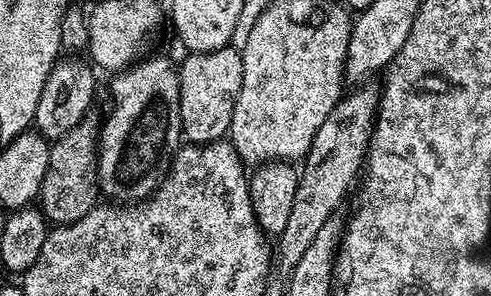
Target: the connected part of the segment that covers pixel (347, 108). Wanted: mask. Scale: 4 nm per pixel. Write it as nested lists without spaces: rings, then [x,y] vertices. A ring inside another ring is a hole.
[[[356,85],[352,92],[345,94],[336,108],[322,121],[316,130],[314,141],[299,168],[298,189],[294,197],[294,209],[290,209],[290,221],[286,221],[286,229],[278,237],[280,251],[274,255],[274,271],[288,277],[295,265],[301,260],[302,253],[318,234],[318,229],[326,221],[337,214],[340,201],[344,197],[352,178],[357,178],[362,162],[368,153],[368,142],[372,136],[372,126],[376,124],[376,111],[380,107],[381,88]]]

